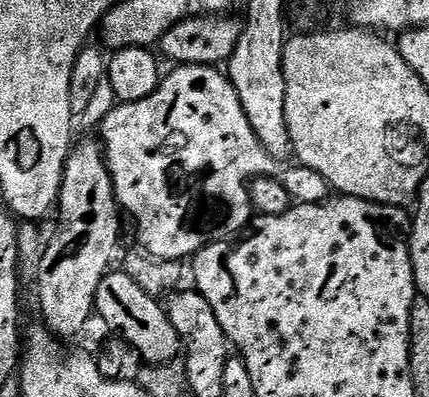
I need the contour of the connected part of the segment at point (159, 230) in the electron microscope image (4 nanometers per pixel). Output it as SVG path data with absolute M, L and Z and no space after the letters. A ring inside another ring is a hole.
M184 64L175 67L173 70L175 72L170 72L167 76L165 73L159 79L157 90L147 100L137 100L136 102L128 102L127 104L116 103L111 112L104 117L100 127L100 133L102 133L102 136L100 135L100 143L104 149L106 169L110 172L110 178L114 183L114 197L118 200L119 209L125 213L128 220L128 215L130 215L130 220L134 223L134 236L138 239L139 245L137 244L137 247L146 256L153 257L156 260L186 262L197 256L199 250L206 247L207 244L217 241L225 233L222 232L225 228L230 232L234 232L233 234L241 233L252 219L250 189L248 185L250 181L256 180L260 176L276 177L284 186L284 190L288 190L288 194L294 204L320 204L331 195L332 189L330 183L312 170L301 166L293 166L294 168L286 168L282 173L278 173L278 168L280 168L279 161L270 157L268 152L264 150L264 146L260 146L260 142L256 138L256 134L252 130L252 126L240 106L240 98L236 94L229 75L225 71L219 70L217 67L209 64Z

